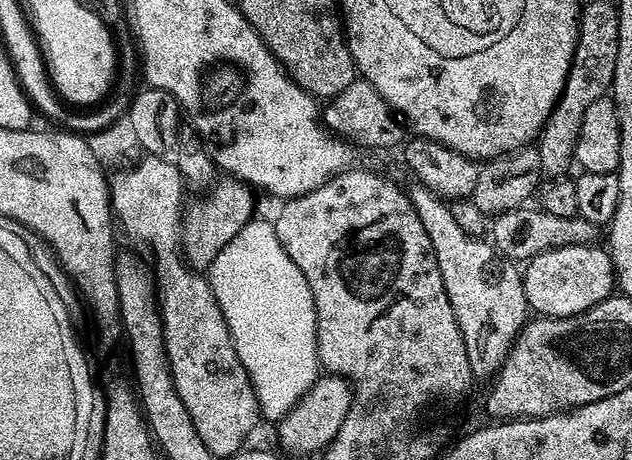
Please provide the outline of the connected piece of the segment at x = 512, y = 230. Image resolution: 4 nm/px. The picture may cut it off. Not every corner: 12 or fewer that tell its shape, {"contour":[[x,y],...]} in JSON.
{"contour":[[544,208],[492,219],[491,245],[524,264],[545,250],[591,246],[602,227]]}

